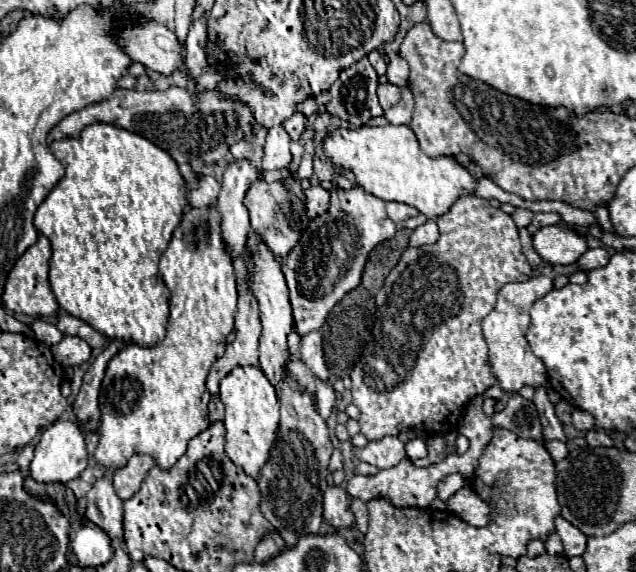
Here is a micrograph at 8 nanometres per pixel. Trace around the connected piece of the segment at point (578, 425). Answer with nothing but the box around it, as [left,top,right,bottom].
[572,408,592,432]

